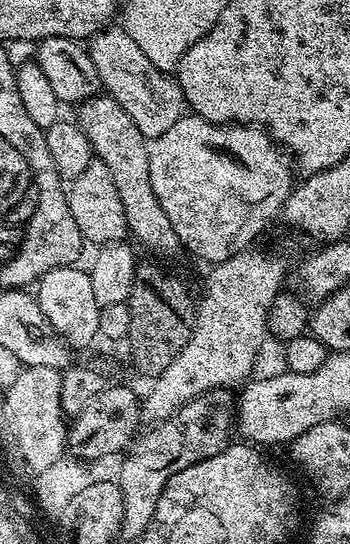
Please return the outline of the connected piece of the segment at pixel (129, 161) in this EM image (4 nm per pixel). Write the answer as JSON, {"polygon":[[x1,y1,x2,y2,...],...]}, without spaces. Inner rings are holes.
{"polygon":[[98,93,76,104,75,121,87,133,95,158,103,161,111,173,115,189,119,189,119,202,123,205,125,226,130,236,134,235,153,255,173,255,182,250,179,237,175,237,175,228,167,221,167,213,159,205,155,191,151,189,149,173,150,140,139,133,135,121,131,121,123,105,107,93]]}

